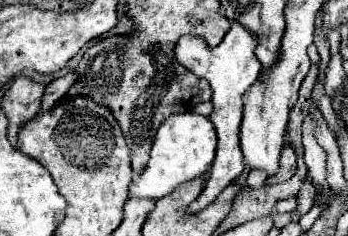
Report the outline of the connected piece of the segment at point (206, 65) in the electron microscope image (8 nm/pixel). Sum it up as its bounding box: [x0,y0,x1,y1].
[175,21,261,213]

